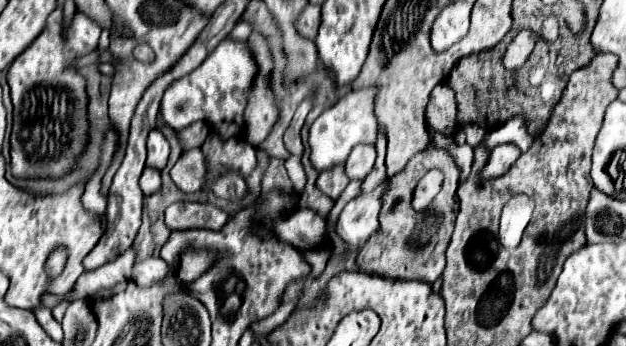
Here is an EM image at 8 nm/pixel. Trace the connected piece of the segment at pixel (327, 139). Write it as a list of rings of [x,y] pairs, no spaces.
[[[359,89],[349,91],[339,103],[335,103],[331,109],[323,111],[315,123],[309,129],[309,147],[311,155],[309,161],[315,171],[323,173],[327,169],[333,169],[335,165],[343,165],[347,161],[347,155],[357,143],[377,143],[377,119],[373,113],[373,99],[375,89]]]

